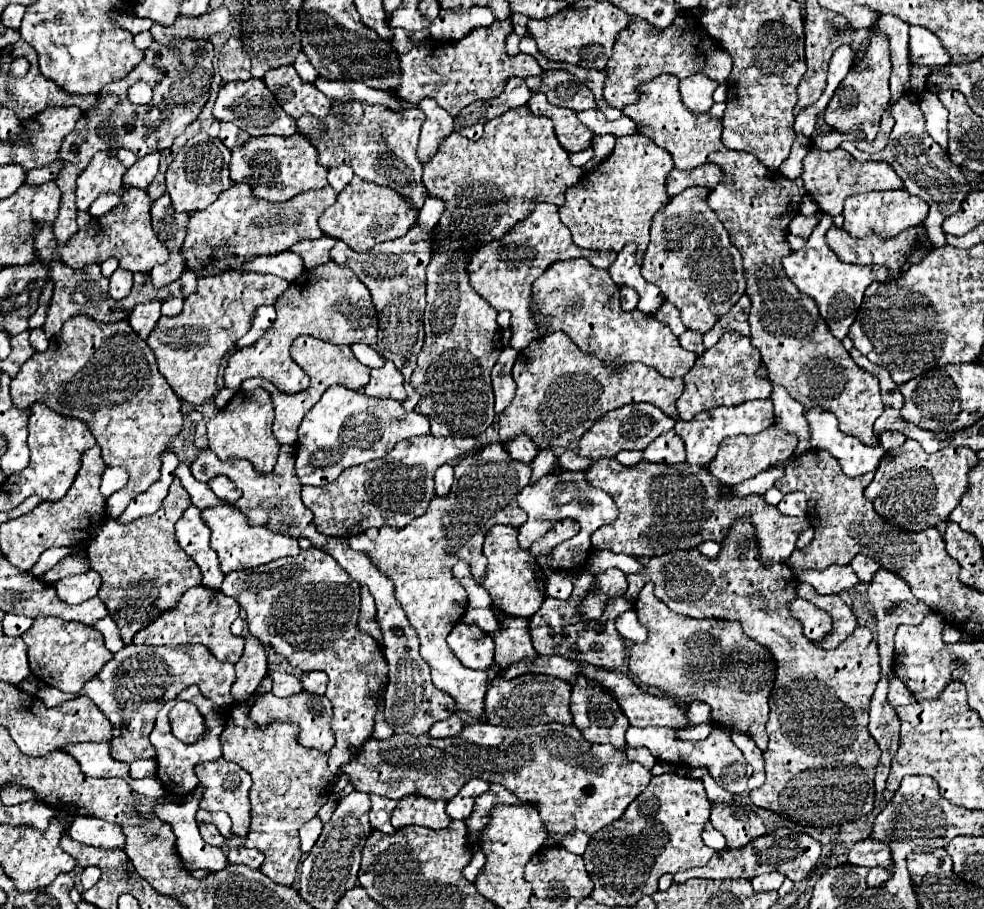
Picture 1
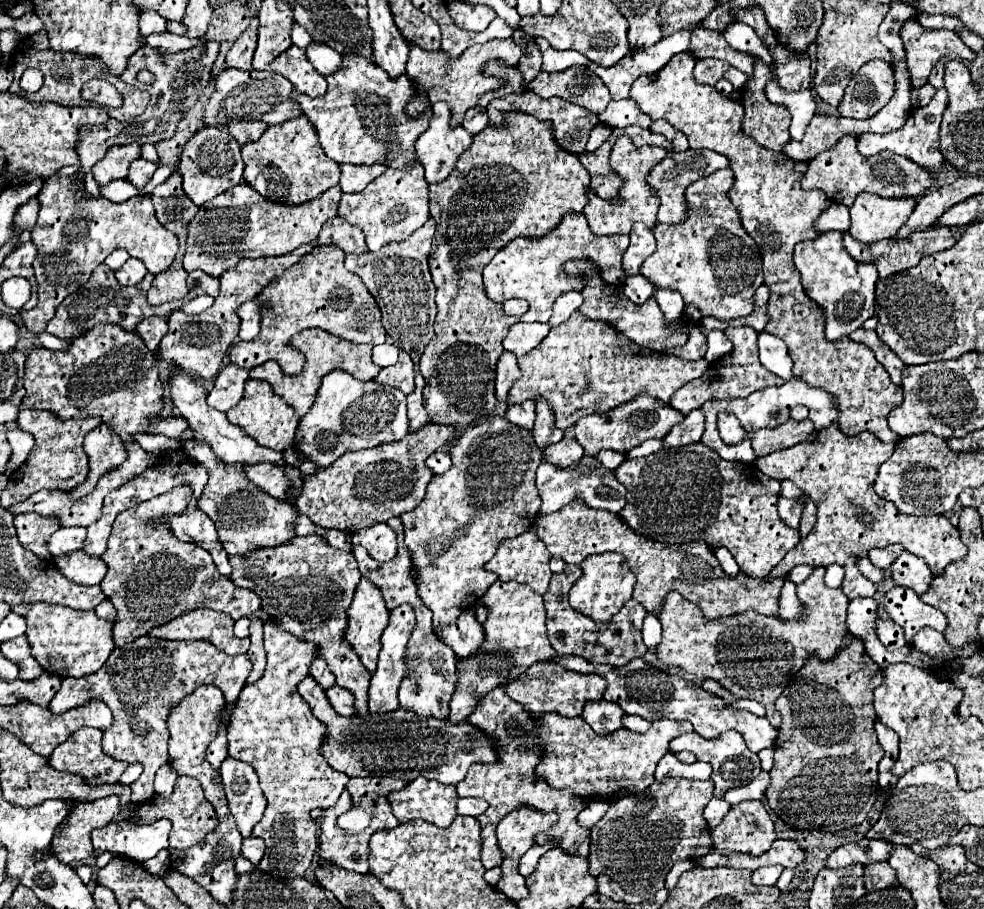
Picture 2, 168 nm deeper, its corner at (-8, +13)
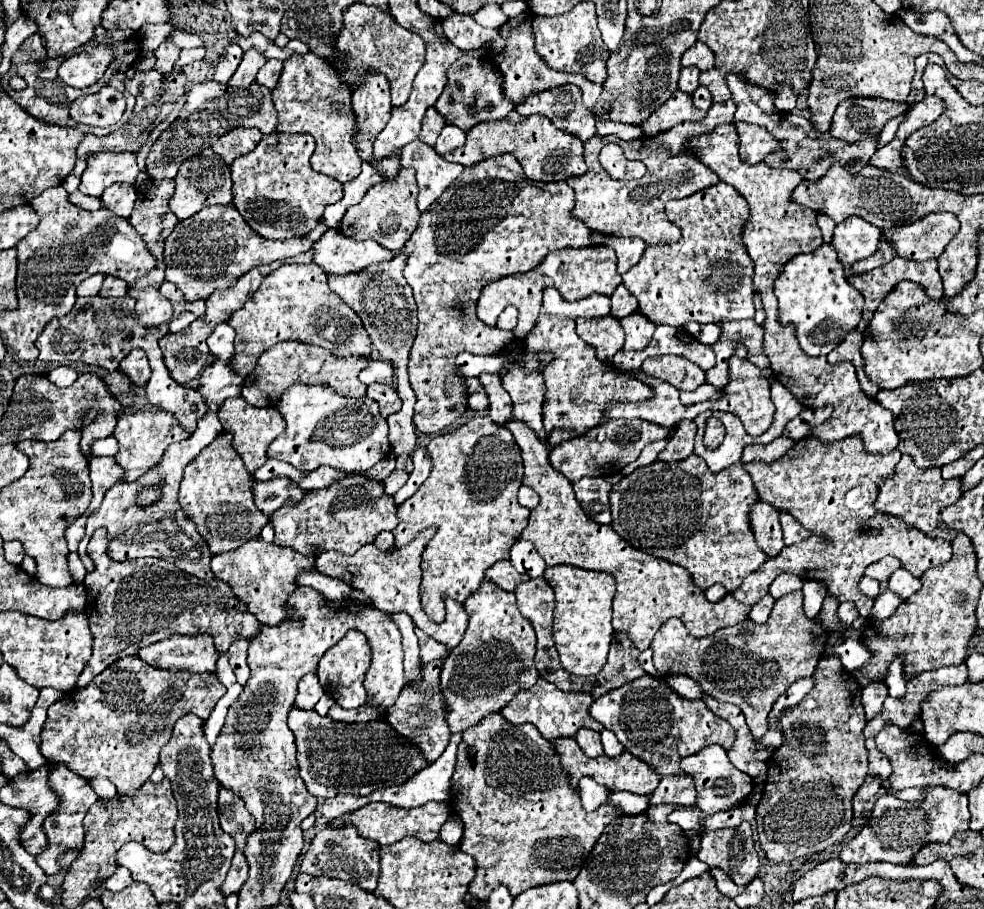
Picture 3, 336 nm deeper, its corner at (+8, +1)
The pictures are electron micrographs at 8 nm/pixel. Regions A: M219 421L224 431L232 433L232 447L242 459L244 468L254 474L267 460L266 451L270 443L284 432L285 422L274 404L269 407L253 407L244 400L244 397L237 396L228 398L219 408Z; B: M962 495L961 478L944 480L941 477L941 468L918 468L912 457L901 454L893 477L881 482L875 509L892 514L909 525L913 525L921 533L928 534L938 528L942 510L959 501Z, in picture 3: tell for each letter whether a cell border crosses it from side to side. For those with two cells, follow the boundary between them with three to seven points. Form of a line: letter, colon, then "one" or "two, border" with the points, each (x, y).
A: one
B: one

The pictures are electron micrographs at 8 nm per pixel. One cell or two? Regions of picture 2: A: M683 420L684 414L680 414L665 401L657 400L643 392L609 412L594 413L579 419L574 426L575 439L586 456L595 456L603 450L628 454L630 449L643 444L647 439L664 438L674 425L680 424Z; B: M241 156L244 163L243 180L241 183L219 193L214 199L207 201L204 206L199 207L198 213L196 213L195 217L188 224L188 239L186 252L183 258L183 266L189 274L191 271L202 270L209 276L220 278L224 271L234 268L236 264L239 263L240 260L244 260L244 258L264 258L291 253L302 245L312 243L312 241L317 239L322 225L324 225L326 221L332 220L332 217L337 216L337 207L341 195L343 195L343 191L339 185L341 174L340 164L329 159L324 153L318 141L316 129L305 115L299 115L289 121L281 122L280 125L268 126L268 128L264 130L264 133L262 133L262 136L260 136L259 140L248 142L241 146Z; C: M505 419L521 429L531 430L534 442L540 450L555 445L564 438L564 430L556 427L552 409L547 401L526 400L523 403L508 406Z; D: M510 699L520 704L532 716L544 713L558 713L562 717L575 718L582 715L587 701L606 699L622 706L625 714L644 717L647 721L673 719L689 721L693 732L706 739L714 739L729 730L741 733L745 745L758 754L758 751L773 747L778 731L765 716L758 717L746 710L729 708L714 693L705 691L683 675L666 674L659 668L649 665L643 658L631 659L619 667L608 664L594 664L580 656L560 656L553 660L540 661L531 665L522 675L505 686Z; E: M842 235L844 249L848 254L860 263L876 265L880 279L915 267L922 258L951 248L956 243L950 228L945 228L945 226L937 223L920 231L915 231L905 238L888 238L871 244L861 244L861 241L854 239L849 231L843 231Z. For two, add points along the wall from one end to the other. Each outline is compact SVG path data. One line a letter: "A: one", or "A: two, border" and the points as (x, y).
A: one
B: two, border (242, 180), (267, 198), (287, 204), (302, 203), (318, 196), (333, 184), (338, 184)
C: two, border (535, 402), (535, 416), (532, 429)
D: two, border (553, 660), (566, 668), (578, 672), (598, 674), (606, 682), (603, 697)
E: one

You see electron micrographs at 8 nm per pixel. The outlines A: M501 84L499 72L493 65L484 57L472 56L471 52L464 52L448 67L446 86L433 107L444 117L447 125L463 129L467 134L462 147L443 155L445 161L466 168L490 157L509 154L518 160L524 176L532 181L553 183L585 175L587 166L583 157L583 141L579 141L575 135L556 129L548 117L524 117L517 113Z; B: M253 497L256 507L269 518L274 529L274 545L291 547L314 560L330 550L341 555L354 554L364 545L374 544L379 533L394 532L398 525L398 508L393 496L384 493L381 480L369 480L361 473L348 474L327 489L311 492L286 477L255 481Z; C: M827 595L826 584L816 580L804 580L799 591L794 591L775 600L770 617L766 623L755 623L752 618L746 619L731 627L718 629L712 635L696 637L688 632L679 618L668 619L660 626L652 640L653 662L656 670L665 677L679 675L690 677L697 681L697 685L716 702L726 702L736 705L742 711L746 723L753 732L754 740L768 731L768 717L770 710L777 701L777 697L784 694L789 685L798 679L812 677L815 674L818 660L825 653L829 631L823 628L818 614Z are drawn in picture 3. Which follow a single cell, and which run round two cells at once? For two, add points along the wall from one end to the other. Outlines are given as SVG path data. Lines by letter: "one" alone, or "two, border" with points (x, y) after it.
A: two, border (513, 108), (502, 118), (480, 122), (467, 132)
B: two, border (308, 493), (297, 502), (287, 501), (268, 517)
C: two, border (802, 590), (803, 612), (809, 617), (817, 616)

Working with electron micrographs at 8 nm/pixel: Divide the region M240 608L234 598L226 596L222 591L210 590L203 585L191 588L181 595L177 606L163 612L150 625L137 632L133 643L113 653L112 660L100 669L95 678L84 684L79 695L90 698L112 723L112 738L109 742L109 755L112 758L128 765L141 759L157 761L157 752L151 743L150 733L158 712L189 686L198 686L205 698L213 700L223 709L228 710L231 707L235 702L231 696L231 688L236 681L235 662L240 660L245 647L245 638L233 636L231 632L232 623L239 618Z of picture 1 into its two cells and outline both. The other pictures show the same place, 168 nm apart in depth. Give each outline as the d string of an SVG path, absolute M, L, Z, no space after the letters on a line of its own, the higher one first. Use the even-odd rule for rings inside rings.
M196 586L181 595L178 605L163 612L150 625L134 635L133 643L156 647L199 644L222 662L235 664L244 653L245 638L233 636L232 623L239 618L240 604L222 591Z
M130 643L113 653L112 660L108 662L95 678L91 678L79 695L90 698L101 713L105 714L112 723L112 738L109 742L109 755L116 761L130 764L141 759L157 761L157 752L151 743L150 733L154 727L158 712L168 701L175 700L185 688L195 685L200 688L205 698L213 700L216 705L228 710L235 702L231 696L231 688L236 681L235 664L217 660L208 648L199 644L179 645L174 647L156 647Z

